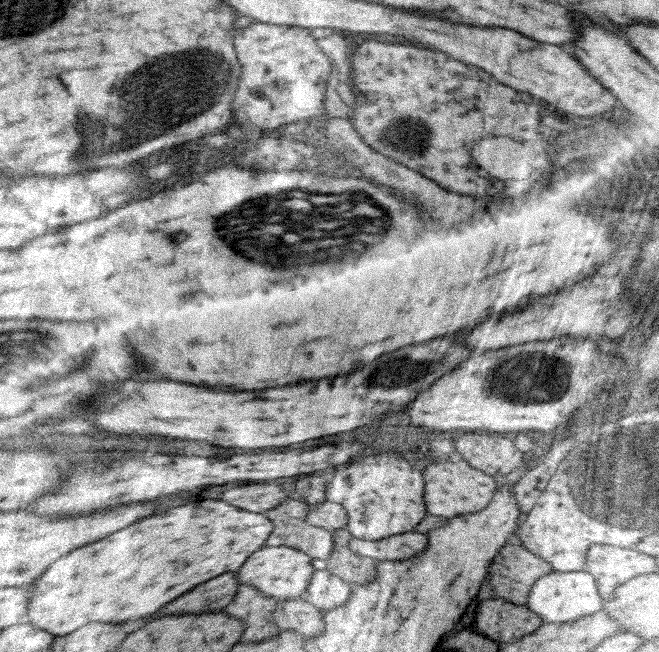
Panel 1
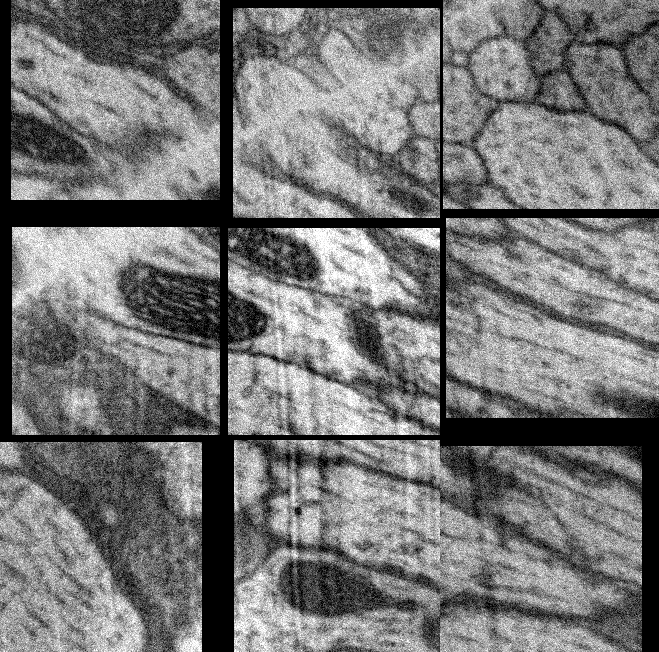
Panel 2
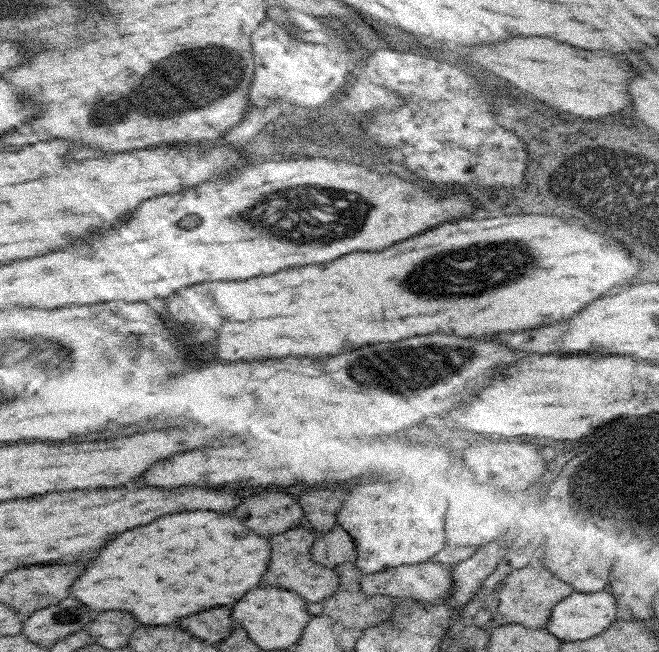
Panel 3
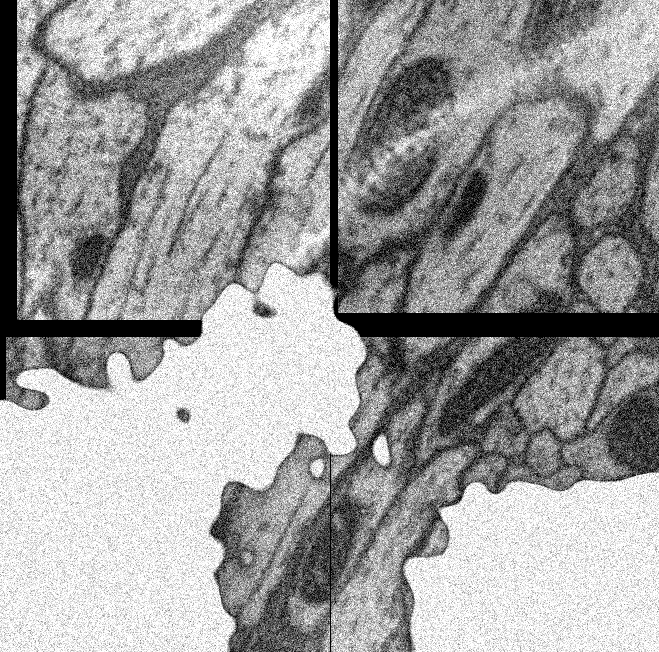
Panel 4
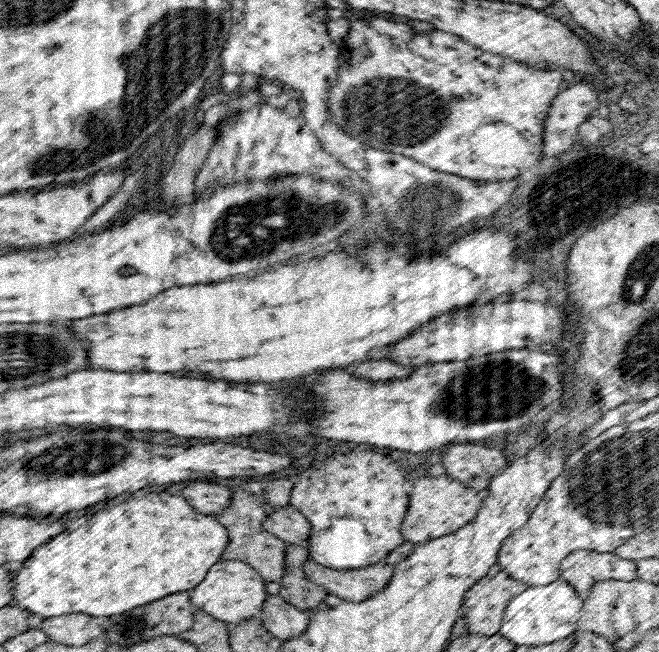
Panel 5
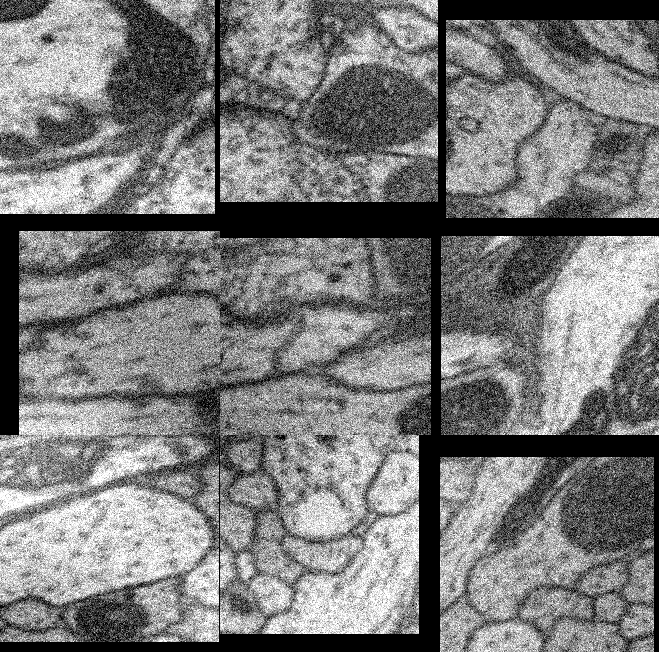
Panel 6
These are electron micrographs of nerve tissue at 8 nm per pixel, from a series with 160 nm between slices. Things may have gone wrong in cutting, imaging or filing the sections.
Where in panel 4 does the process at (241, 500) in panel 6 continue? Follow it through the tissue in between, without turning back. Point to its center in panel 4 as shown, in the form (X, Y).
(543, 455)

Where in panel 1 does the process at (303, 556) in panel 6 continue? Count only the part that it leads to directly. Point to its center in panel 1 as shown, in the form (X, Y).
(400, 549)

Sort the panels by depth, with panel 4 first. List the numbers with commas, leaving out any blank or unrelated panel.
4, 2, 3, 1, 5, 6

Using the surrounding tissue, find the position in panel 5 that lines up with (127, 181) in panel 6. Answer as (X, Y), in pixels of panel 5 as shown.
(123, 189)

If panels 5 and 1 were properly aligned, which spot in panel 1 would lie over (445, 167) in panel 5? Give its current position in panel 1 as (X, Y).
(449, 182)

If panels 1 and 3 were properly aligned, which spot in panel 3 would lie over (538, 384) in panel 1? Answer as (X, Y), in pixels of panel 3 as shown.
(534, 387)

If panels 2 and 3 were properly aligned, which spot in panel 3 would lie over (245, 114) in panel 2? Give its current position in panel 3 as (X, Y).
(502, 482)

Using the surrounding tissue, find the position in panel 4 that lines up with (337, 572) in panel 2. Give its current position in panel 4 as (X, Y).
(90, 288)

